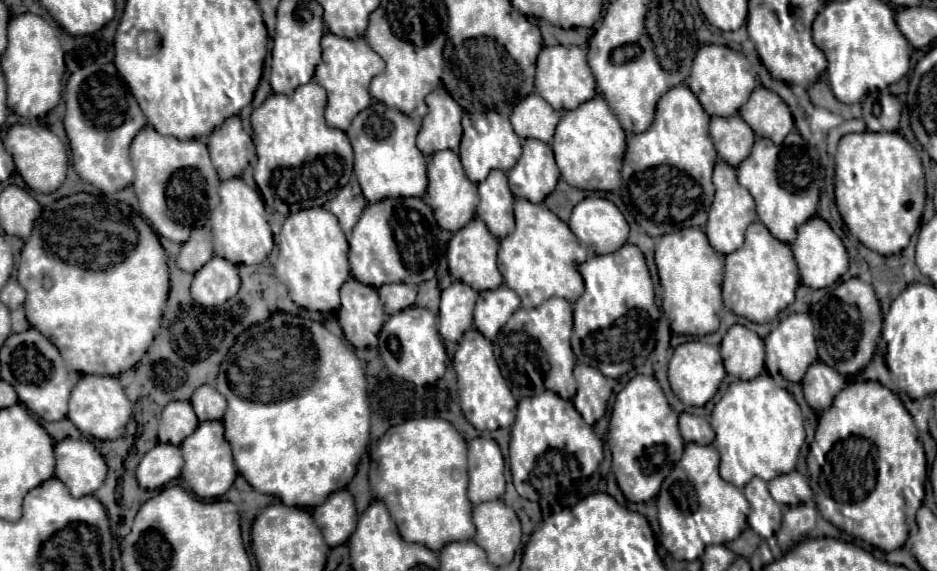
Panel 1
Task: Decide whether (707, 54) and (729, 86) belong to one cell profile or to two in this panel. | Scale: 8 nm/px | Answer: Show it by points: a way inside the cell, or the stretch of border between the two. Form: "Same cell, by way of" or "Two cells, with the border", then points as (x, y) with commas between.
Same cell, by way of (704, 60), (713, 68)

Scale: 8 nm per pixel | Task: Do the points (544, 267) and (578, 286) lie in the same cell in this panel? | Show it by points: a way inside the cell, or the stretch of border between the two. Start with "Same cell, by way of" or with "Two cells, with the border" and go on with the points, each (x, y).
Same cell, by way of (546, 275), (573, 278)

